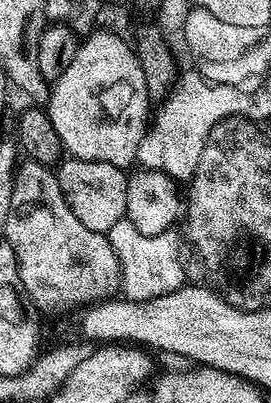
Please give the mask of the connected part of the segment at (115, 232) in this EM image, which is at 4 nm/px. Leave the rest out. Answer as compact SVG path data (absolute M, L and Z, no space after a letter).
M126 217L117 221L106 235L120 264L121 291L124 298L145 302L184 286L186 279L181 261L183 241L176 228L169 228L161 234L143 234Z

